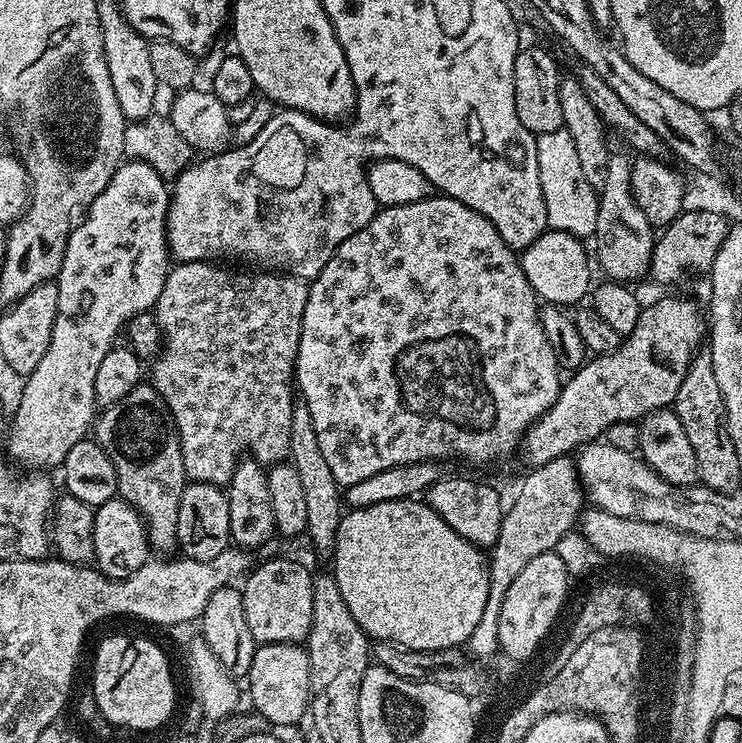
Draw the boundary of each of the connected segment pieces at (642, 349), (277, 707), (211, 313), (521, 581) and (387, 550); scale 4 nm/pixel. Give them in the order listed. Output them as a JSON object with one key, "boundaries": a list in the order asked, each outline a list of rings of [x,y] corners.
{"boundaries":[[[[664,296],[661,300],[654,301],[653,304],[645,303],[640,310],[638,326],[634,326],[634,330],[630,330],[630,334],[621,339],[620,344],[615,350],[610,354],[602,354],[601,356],[592,356],[591,358],[585,359],[584,363],[561,383],[560,393],[556,401],[550,405],[530,427],[528,427],[527,432],[524,434],[522,452],[524,448],[525,462],[532,468],[540,468],[543,464],[550,462],[554,458],[575,453],[577,450],[583,448],[584,445],[599,441],[601,437],[603,437],[604,432],[608,430],[610,426],[614,426],[618,422],[640,422],[643,421],[644,417],[650,415],[651,412],[671,409],[678,398],[678,389],[682,387],[682,378],[686,378],[686,370],[692,364],[692,357],[697,355],[699,348],[696,347],[699,346],[700,339],[702,339],[703,336],[705,339],[706,316],[705,313],[704,316],[700,313],[700,308],[694,301],[683,300],[680,296]]],[[[299,644],[259,645],[254,654],[254,662],[250,662],[246,683],[246,696],[252,699],[251,707],[265,716],[269,725],[299,725],[304,719],[308,698],[312,694],[307,651]]],[[[186,260],[177,263],[169,271],[166,278],[166,286],[162,286],[162,294],[158,298],[154,309],[154,315],[160,327],[160,332],[164,335],[164,343],[158,355],[151,361],[151,364],[153,364],[150,383],[153,388],[158,390],[158,394],[166,402],[166,406],[176,423],[176,429],[180,435],[180,445],[182,446],[182,462],[184,463],[185,477],[197,484],[227,486],[236,469],[236,463],[240,461],[245,453],[250,454],[251,459],[265,466],[279,464],[289,459],[290,420],[292,418],[292,405],[294,403],[292,392],[294,396],[296,355],[298,354],[298,342],[302,334],[302,314],[306,310],[310,284],[309,281],[300,280],[297,276],[281,274],[271,270],[231,272],[228,268],[219,268],[220,266],[216,262]]],[[[555,550],[538,554],[538,558],[530,558],[530,562],[522,566],[518,578],[510,582],[510,590],[506,590],[506,598],[502,598],[502,611],[498,613],[498,642],[505,652],[522,657],[524,662],[531,661],[532,655],[540,648],[540,642],[547,638],[548,631],[555,626],[556,619],[564,608],[564,599],[568,596],[568,583],[570,577],[565,563],[558,558]]],[[[416,498],[345,511],[336,535],[335,560],[334,575],[342,599],[350,614],[354,614],[354,622],[376,642],[385,640],[423,652],[460,648],[467,645],[474,626],[478,626],[478,618],[486,610],[490,582],[485,553],[466,542],[462,534],[454,534],[427,502]]]]}

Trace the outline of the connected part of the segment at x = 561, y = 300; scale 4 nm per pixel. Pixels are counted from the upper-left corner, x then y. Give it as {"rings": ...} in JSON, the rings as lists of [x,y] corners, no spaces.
{"rings":[[[547,229],[530,246],[524,248],[519,255],[520,265],[527,281],[536,292],[537,297],[549,304],[559,306],[579,305],[591,291],[590,266],[592,260],[583,246],[581,237],[576,237],[566,231]]]}

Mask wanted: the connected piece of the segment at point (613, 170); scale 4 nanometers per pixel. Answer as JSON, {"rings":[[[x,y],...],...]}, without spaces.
{"rings":[[[610,155],[610,167],[606,173],[606,186],[598,189],[600,205],[598,206],[598,222],[596,223],[596,234],[594,243],[596,243],[596,254],[594,250],[594,260],[605,272],[607,279],[612,282],[633,282],[640,280],[643,276],[649,275],[652,267],[652,251],[656,245],[654,239],[654,229],[652,223],[642,214],[642,210],[634,202],[634,194],[630,186],[630,170],[632,169],[632,160],[629,157]]]}

